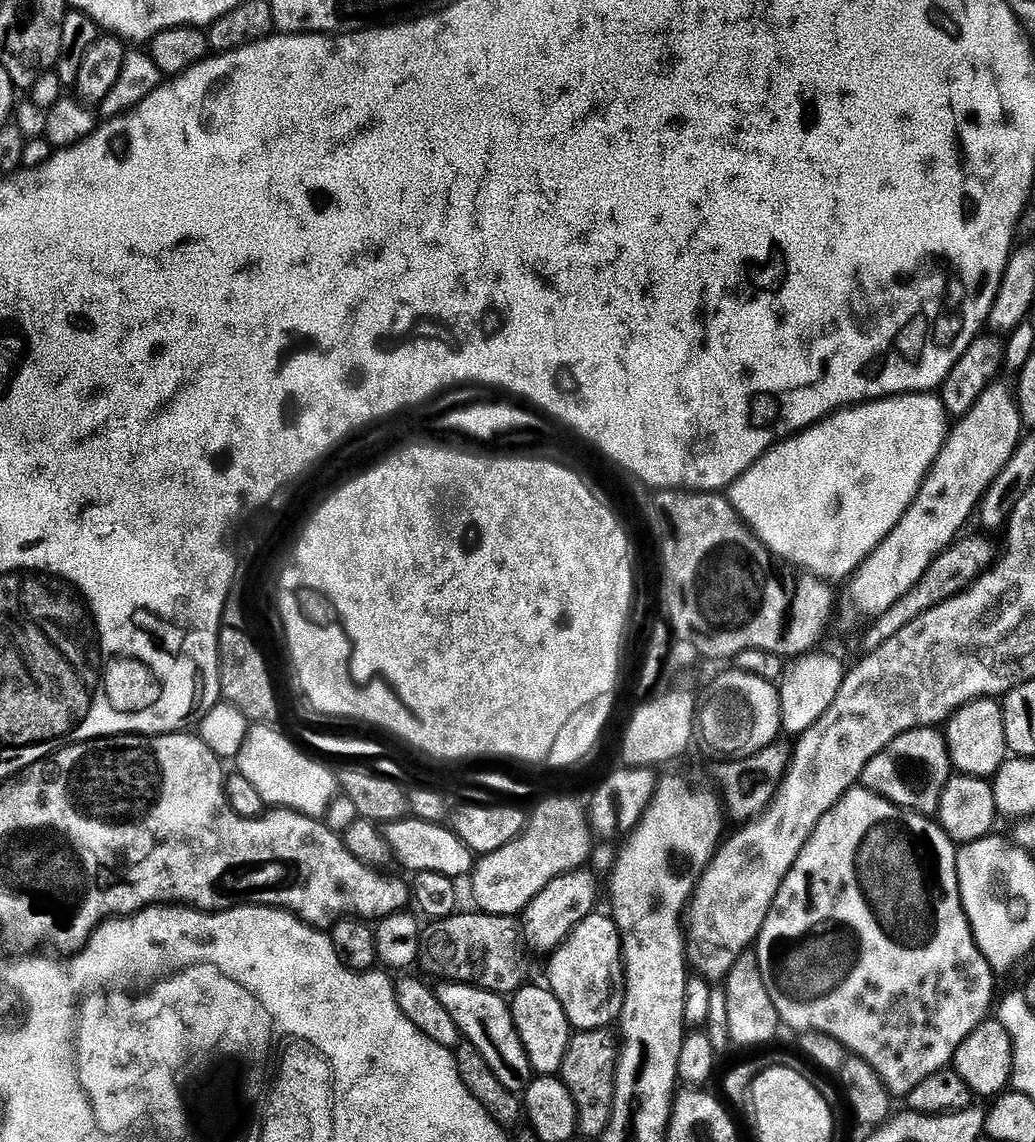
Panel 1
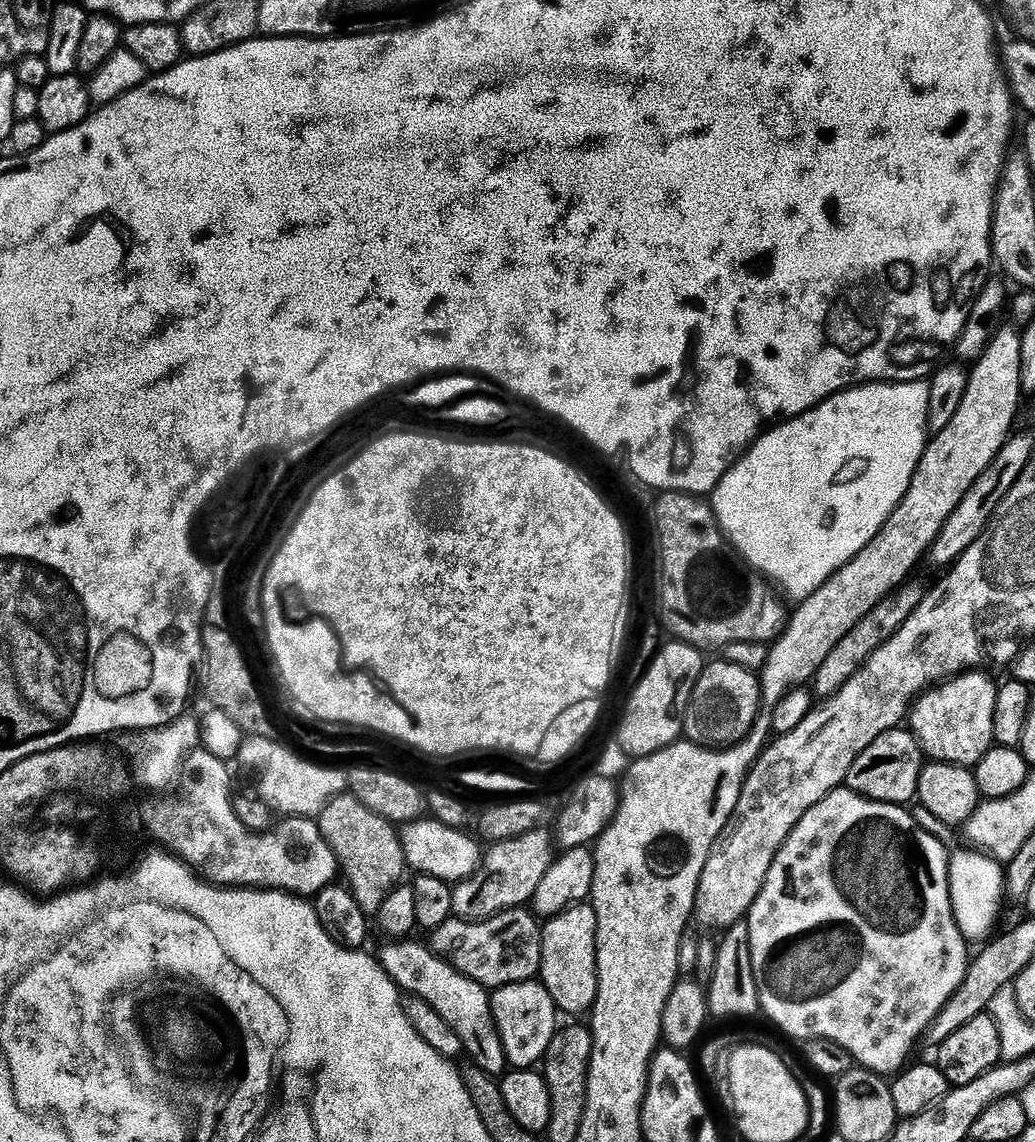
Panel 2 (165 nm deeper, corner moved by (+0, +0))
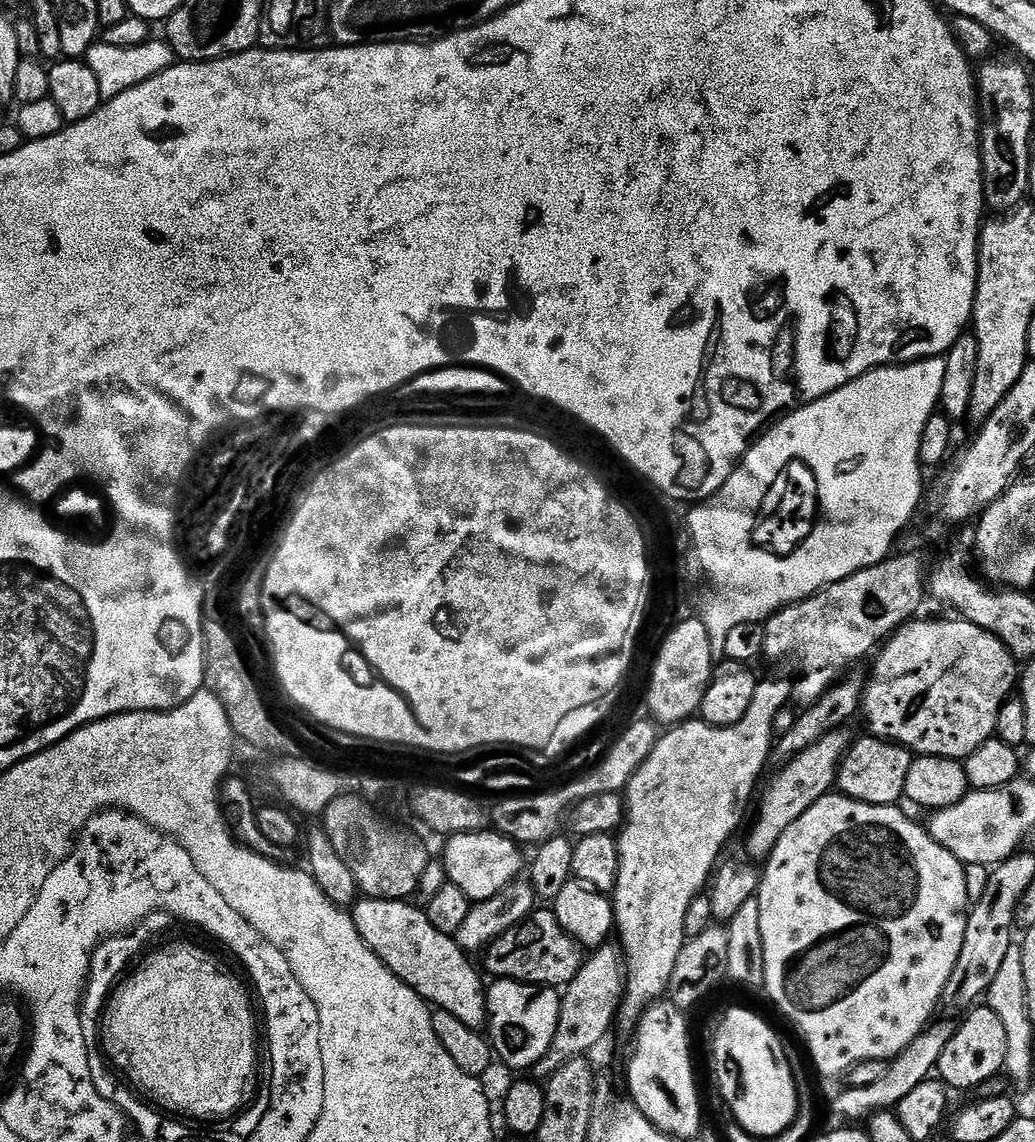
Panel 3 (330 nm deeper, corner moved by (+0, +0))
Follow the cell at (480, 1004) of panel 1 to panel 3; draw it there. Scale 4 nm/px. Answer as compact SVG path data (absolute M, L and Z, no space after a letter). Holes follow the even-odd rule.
M364 898L351 909L350 915L355 924L360 939L364 941L369 952L380 960L381 964L396 976L406 987L413 989L421 1000L435 1006L441 1012L448 1012L460 1020L465 1028L479 1029L486 1020L486 988L480 985L480 976L472 969L472 964L467 960L465 950L456 944L455 939L443 936L434 930L428 922L428 917L423 911L411 908L411 903L403 900L373 900Z

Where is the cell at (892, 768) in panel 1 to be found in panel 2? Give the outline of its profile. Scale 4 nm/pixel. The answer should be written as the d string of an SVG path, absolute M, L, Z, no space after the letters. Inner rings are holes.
M911 731L887 732L882 738L878 738L878 742L874 742L874 746L870 746L870 750L864 752L862 760L864 765L851 777L850 784L867 800L908 806L911 805L911 800L917 799L920 775L924 769L926 757L924 749L920 747L920 741L912 735Z

